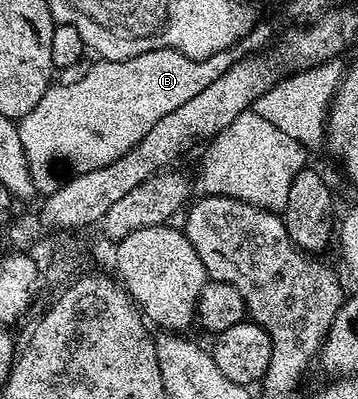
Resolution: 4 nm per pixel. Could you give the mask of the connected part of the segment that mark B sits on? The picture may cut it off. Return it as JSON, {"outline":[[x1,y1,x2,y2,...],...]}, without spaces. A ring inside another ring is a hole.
{"outline":[[152,50,122,62,94,61,87,76,83,76,79,84,50,85,43,100,39,100,39,104,35,104,35,108,31,108,31,112,27,112,27,116,17,122,19,140,23,140,23,152,29,161,34,187,38,191,45,190,44,192,57,189,59,182,58,179,53,179,53,162,62,162,63,165,70,166,70,171,82,174,119,160,133,146,137,146,151,127,163,116,167,116,167,112,175,112,175,108,187,104,193,96,199,96,199,92,203,92,228,70,231,65,229,57,228,53,224,53,194,60,184,58,174,50]]}

